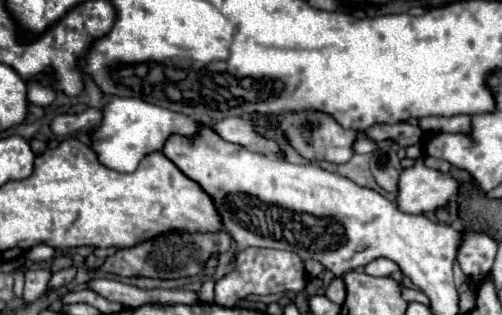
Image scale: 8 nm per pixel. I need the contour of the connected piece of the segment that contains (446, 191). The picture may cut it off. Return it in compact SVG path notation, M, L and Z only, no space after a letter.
M419 159L417 165L403 169L399 177L399 195L397 205L405 213L425 215L445 207L451 197L461 189L461 183L449 173L429 169Z

